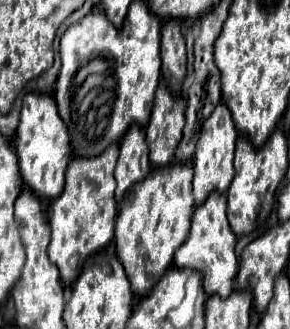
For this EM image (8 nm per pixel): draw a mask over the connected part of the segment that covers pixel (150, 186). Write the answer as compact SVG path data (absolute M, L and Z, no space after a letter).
M169 164L165 168L153 168L151 174L127 190L117 224L115 224L115 244L117 258L127 270L133 294L139 298L147 296L155 282L171 268L175 250L187 240L191 216L195 210L191 194L193 166L191 164Z

